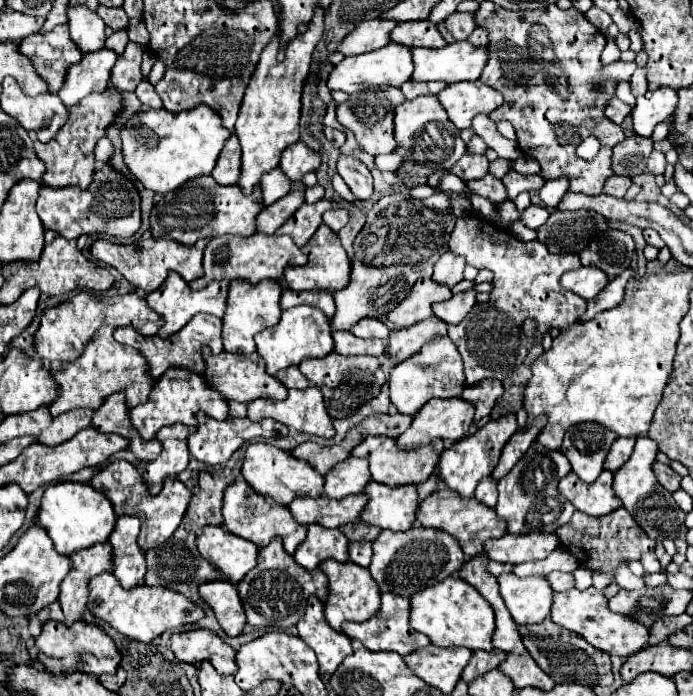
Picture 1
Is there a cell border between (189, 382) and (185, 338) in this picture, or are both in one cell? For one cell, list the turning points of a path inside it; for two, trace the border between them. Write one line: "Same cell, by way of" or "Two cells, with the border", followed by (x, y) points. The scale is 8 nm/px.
Two cells, with the border (155, 380), (159, 379), (168, 369), (171, 368), (189, 369), (190, 371), (192, 371), (192, 373), (204, 374)

